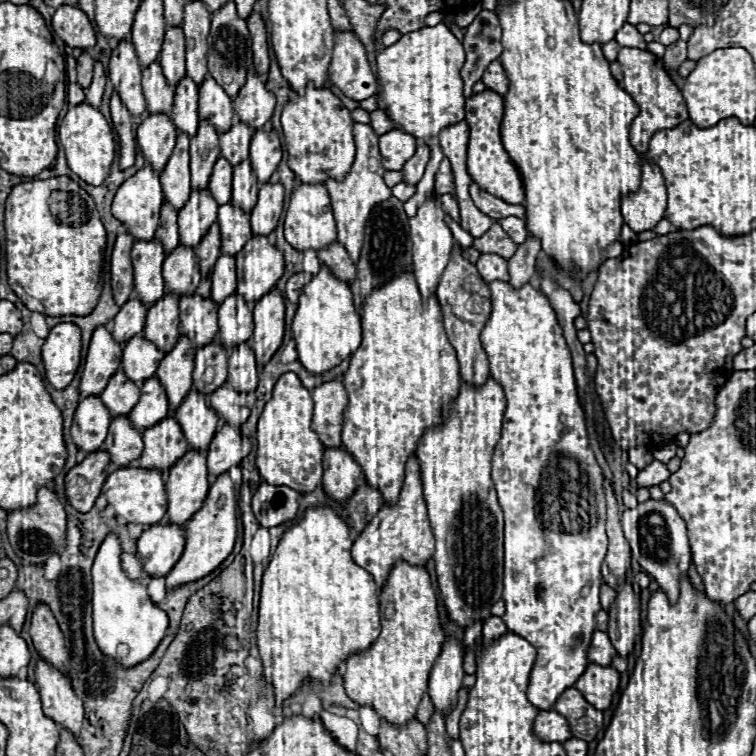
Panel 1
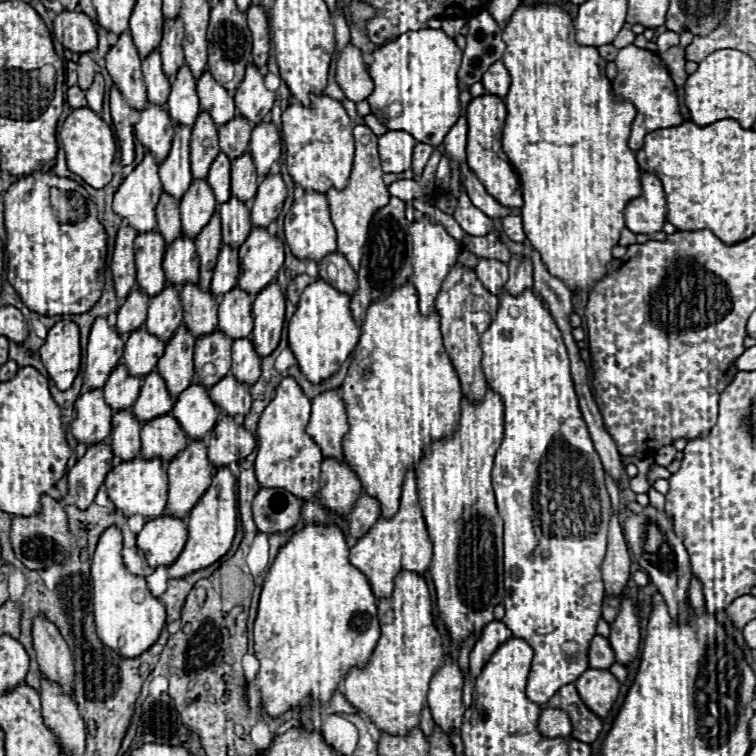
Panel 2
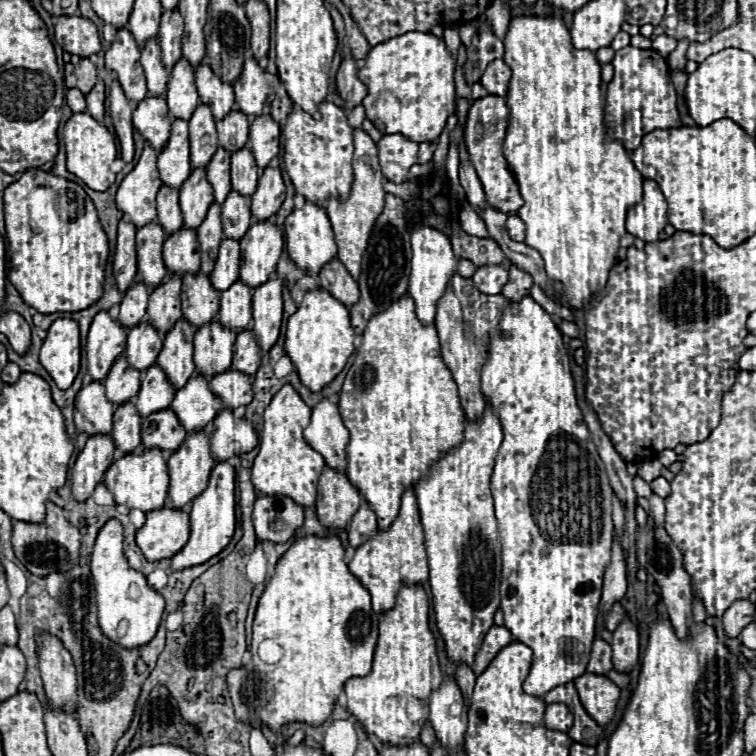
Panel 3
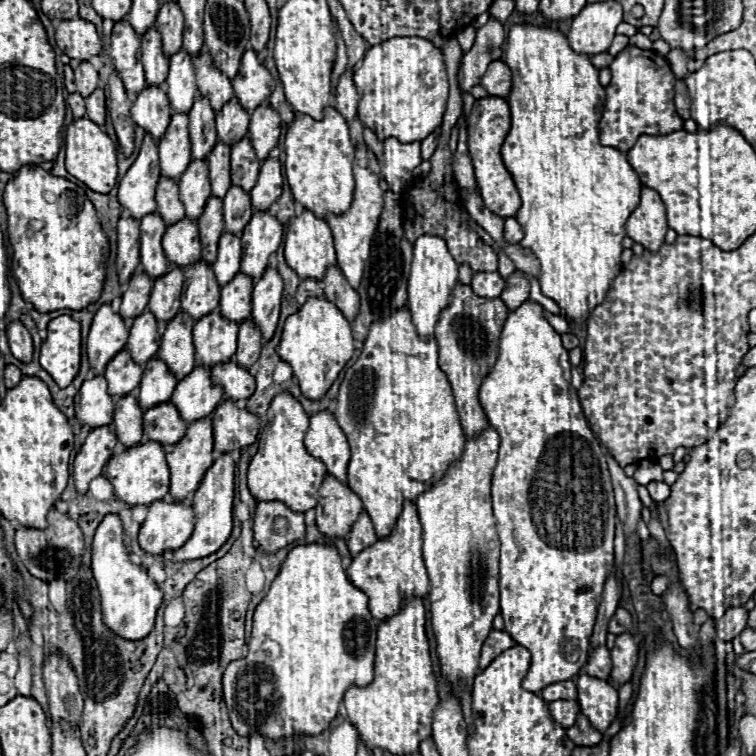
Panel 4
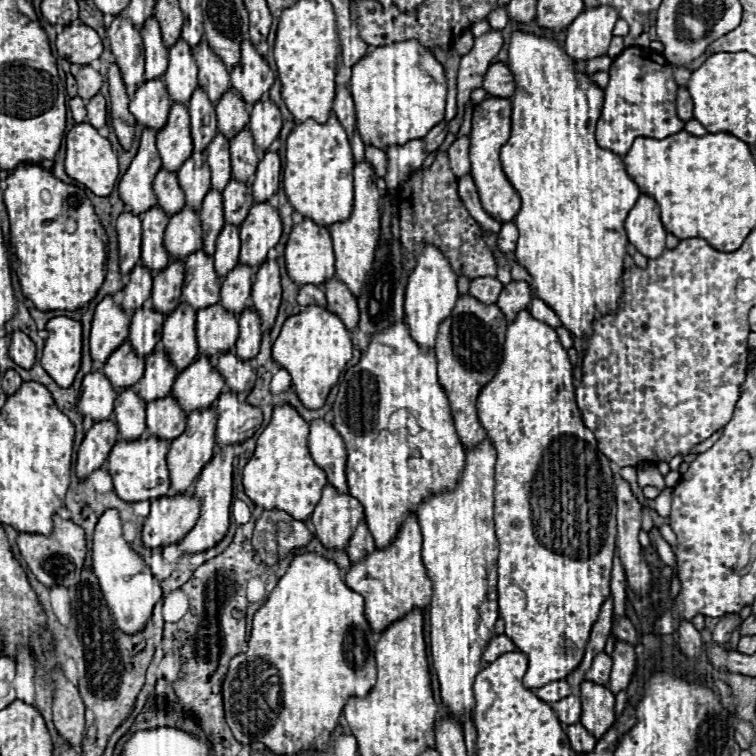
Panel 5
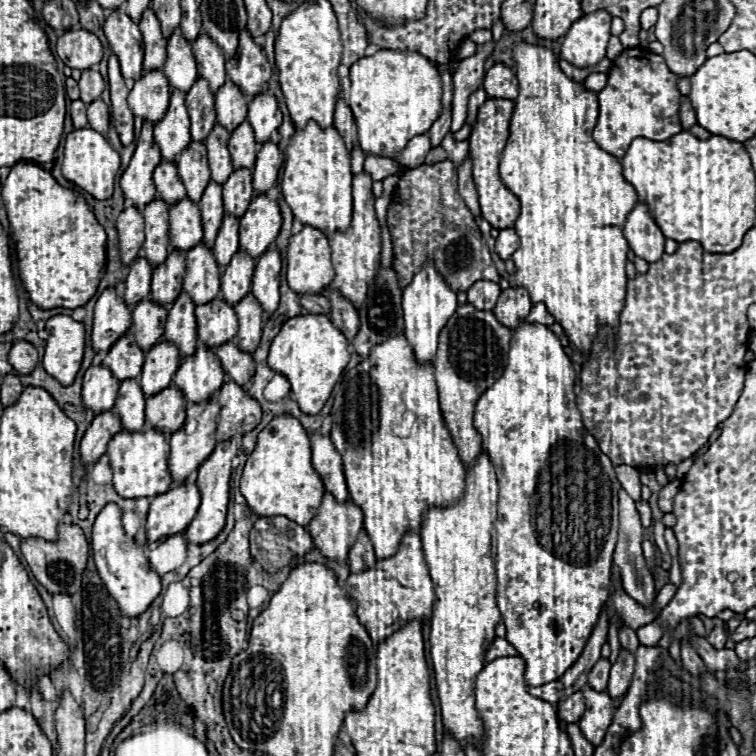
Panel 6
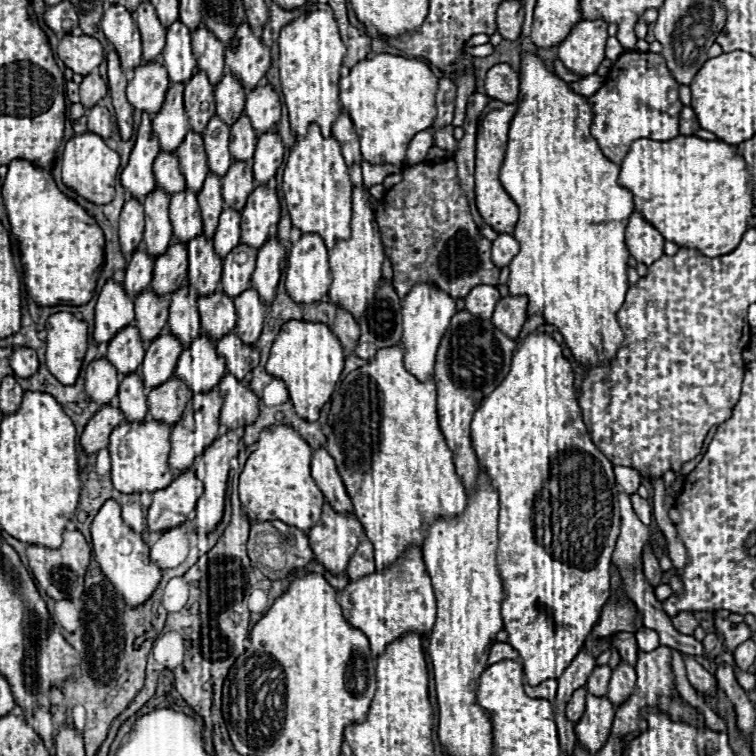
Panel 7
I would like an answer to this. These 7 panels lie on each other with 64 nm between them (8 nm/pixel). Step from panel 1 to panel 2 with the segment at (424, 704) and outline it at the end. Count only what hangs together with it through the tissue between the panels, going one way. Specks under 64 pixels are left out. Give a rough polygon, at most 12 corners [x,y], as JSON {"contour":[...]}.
{"contour":[[428,704],[420,712],[420,728],[430,736],[434,720]]}

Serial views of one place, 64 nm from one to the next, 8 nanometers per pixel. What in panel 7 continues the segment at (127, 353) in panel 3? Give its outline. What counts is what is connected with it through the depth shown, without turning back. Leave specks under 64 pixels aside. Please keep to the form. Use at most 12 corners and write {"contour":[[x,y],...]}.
{"contour":[[144,290],[134,300],[142,342],[160,336],[170,298]]}

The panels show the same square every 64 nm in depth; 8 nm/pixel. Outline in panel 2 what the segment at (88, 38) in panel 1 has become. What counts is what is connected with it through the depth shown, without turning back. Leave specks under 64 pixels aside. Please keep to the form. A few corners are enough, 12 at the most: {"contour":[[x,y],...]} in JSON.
{"contour":[[82,12],[56,14],[54,34],[72,52],[98,46],[96,28]]}

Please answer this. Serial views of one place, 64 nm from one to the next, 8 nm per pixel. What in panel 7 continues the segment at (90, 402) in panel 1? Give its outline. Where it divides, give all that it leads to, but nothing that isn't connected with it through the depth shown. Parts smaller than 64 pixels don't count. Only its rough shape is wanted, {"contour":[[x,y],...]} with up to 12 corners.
{"contour":[[106,358],[86,368],[86,394],[98,406],[118,394],[118,372]]}

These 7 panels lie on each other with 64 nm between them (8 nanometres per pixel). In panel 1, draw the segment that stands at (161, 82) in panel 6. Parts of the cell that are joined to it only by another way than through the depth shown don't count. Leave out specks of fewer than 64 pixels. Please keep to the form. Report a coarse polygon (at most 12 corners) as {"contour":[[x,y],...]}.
{"contour":[[146,116],[138,146],[154,172],[162,172],[176,144],[168,116]]}

